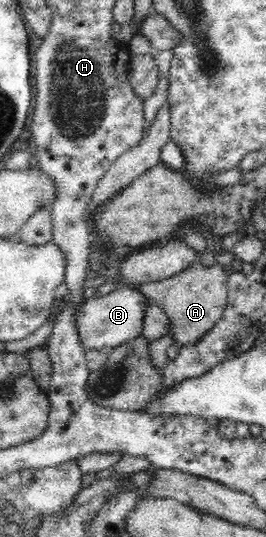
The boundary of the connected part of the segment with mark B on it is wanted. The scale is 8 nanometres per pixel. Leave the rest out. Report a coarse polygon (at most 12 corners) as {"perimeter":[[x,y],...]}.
{"perimeter":[[115,288],[74,314],[86,351],[105,351],[143,334],[149,301]]}

